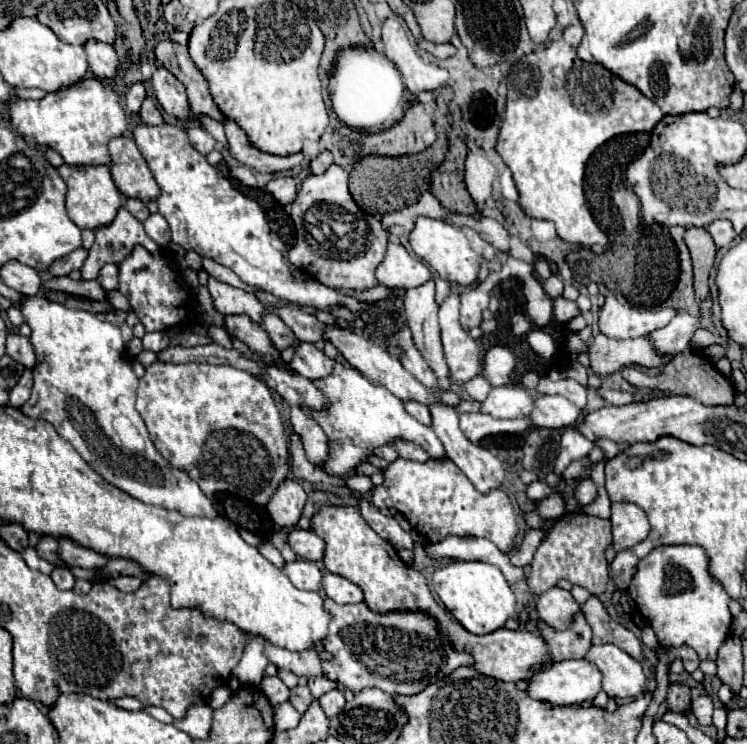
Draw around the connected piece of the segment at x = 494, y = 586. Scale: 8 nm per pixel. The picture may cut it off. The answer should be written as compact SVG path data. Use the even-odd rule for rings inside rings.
M451 561L433 573L433 589L445 609L473 635L487 635L515 615L515 595L499 567L483 561Z

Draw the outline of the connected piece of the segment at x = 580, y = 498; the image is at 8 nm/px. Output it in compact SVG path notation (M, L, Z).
M591 479L581 481L581 483L575 487L575 501L579 503L579 507L585 507L585 505L593 503L595 495L597 495L597 489L595 489L595 485L593 485Z

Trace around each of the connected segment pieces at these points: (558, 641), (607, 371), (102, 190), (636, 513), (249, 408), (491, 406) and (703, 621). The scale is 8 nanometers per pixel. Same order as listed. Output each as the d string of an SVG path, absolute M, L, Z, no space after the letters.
M583 609L575 613L571 625L563 631L551 629L551 625L543 621L537 621L537 627L539 627L539 635L547 645L551 663L565 659L583 659L587 655L587 649L591 649L591 627L583 617Z
M599 333L589 343L591 369L599 377L607 377L633 363L641 367L661 367L671 361L671 357L671 353L661 353L659 349L655 349L649 335L617 341Z
M61 165L57 171L67 185L67 215L71 217L71 221L79 229L99 229L103 225L111 225L111 221L117 217L117 211L123 205L123 197L113 183L109 167L105 165L99 165L99 167Z
M613 503L611 505L611 525L613 525L613 547L615 551L633 547L649 535L649 521L643 509L633 503Z
M155 361L139 379L137 411L143 417L155 449L175 469L183 469L207 497L217 493L233 493L255 505L267 505L275 489L287 479L289 449L285 427L271 395L271 389L253 375L231 365L211 363L165 363Z
M497 387L491 389L489 397L483 401L481 411L497 419L525 417L531 413L531 409L535 409L535 397L535 391L527 391L523 387Z
M661 545L661 547L655 547L645 559L639 561L637 573L629 585L629 595L635 601L639 613L653 627L653 631L655 631L655 635L663 647L687 645L687 647L693 647L697 651L699 659L715 661L721 643L729 635L729 627L731 627L729 601L731 601L731 597L727 595L723 585L713 579L711 571L709 571L709 557L707 557L703 547L699 547L699 545Z

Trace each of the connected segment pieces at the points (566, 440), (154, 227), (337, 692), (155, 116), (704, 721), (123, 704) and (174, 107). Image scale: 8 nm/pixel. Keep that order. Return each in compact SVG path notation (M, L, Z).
M567 427L567 429L563 431L563 437L561 437L561 453L559 453L557 461L555 461L555 471L561 473L561 471L563 471L561 463L567 465L569 461L587 455L591 449L593 449L593 443L591 443L589 439L585 439L585 437L583 437L579 431L575 431L573 427Z
M161 213L151 215L151 217L143 223L143 227L145 227L147 235L149 235L155 243L159 243L161 247L165 247L165 245L171 241L169 225L167 225L167 221L165 221L165 217L163 217Z
M331 689L331 691L327 691L319 697L319 705L321 705L321 709L325 711L327 717L335 717L343 709L345 697L343 697L341 689Z
M147 97L143 101L139 115L141 115L141 121L147 123L147 125L161 125L163 123L163 115L161 115L161 111L157 109L157 105L155 105L155 101L151 97Z
M701 695L697 699L691 701L691 711L695 715L695 719L699 721L699 725L707 727L711 725L711 715L713 715L713 701L707 695Z
M123 697L123 699L115 699L111 703L115 703L121 709L129 709L129 711L143 711L145 709L145 705L135 697Z
M159 67L153 73L153 91L167 115L177 119L185 119L189 115L189 101L185 95L185 87L165 67Z

